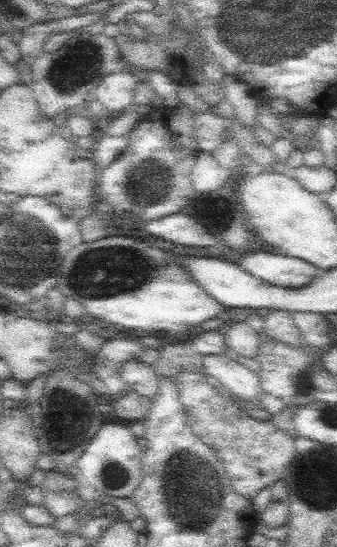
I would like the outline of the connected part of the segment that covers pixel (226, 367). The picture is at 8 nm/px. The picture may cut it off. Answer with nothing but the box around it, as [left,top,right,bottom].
[201,352,261,403]

